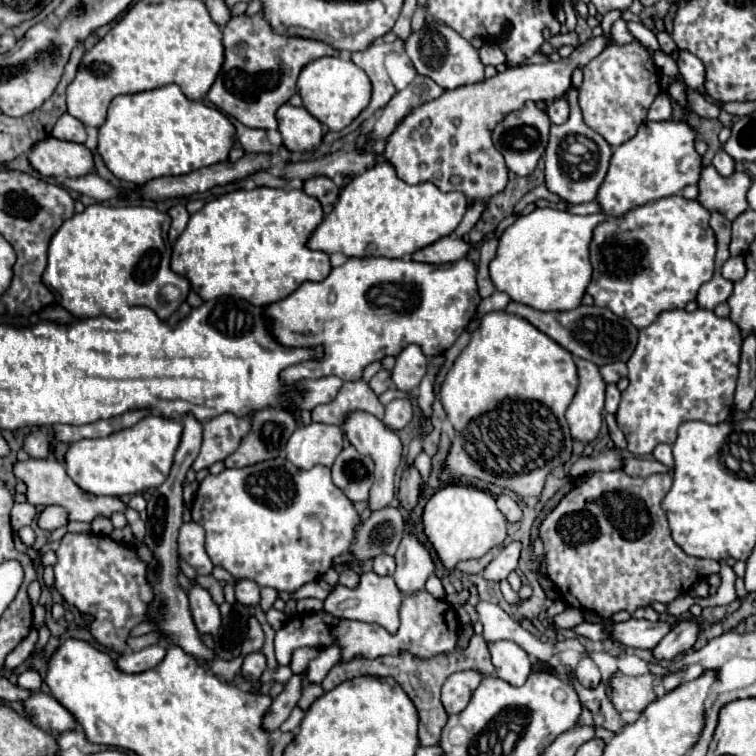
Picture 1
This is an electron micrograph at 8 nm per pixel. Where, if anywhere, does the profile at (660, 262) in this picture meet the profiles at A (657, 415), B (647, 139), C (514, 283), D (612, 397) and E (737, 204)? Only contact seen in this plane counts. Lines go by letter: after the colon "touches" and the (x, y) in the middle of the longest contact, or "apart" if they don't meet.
A: touches (659, 314)
B: touches (642, 205)
C: touches (589, 254)
D: apart
E: touches (702, 206)

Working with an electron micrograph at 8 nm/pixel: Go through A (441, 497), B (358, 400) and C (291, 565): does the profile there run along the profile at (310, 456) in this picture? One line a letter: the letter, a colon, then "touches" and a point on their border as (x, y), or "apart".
A: apart
B: touches (327, 423)
C: touches (302, 468)

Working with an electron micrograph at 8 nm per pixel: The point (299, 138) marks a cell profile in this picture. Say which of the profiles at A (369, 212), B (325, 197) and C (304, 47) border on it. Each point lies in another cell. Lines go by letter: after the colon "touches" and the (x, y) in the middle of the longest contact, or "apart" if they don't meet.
A: apart
B: apart
C: touches (275, 113)

